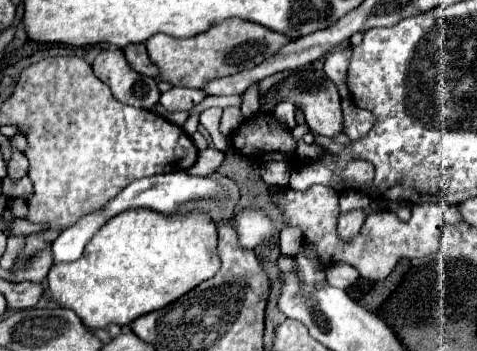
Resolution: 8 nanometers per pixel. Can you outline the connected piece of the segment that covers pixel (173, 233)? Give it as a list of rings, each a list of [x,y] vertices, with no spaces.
[[[123,211],[123,215],[109,219],[101,231],[91,237],[91,243],[87,243],[79,261],[55,263],[47,275],[47,287],[53,301],[73,309],[87,327],[99,329],[107,327],[109,323],[129,325],[131,319],[173,303],[199,283],[213,277],[219,267],[221,259],[217,255],[217,227],[207,213],[191,211],[159,215],[157,211]]]

